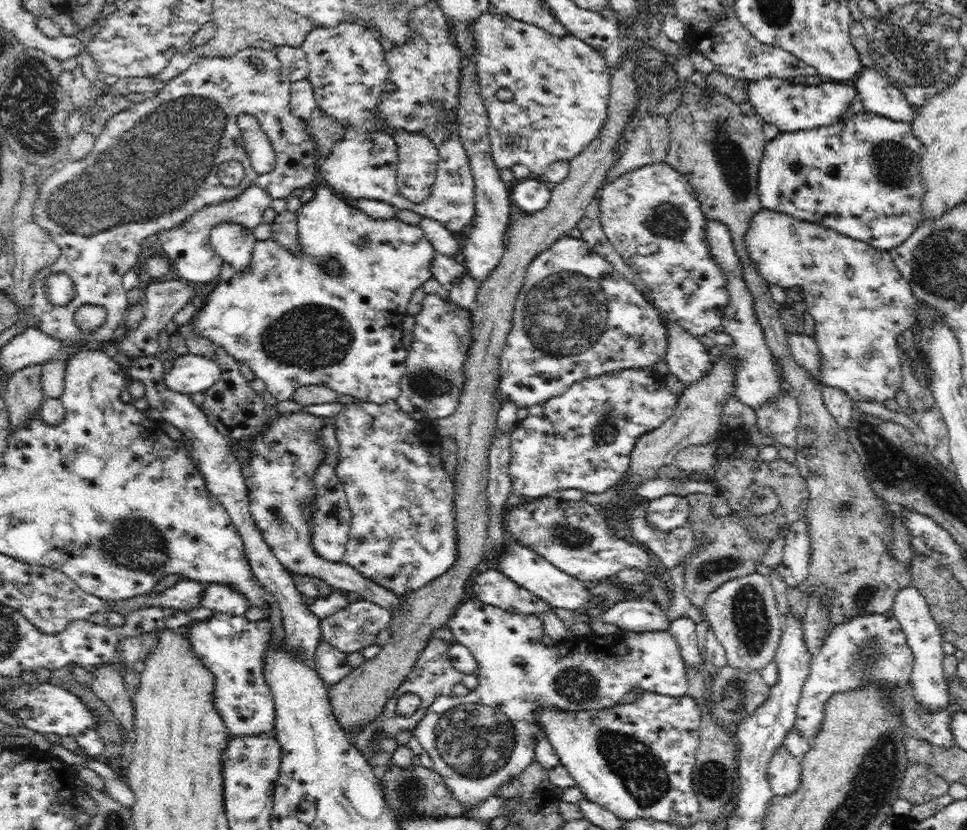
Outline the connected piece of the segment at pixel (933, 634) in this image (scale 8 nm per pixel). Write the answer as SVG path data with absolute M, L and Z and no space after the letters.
M913 583L901 588L896 595L893 604L893 613L900 621L902 630L905 632L907 643L911 648L914 664L910 675L911 692L913 699L917 700L925 710L946 710L950 706L950 694L948 692L948 682L943 673L943 658L945 657L942 648L942 637L937 627L936 621L931 616L931 612L926 599L920 591L914 587Z

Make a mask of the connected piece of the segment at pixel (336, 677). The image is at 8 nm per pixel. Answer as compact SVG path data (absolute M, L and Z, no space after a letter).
M320 636L320 642L318 642L314 654L314 667L327 684L340 682L353 669L348 664L346 654L328 644L322 636Z

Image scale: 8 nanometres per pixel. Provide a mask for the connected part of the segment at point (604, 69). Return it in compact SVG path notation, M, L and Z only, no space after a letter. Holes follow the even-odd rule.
M483 12L471 24L471 31L480 97L489 118L491 155L498 169L510 169L520 163L542 177L550 164L569 161L589 146L605 123L611 92L610 65L598 49L572 34L554 36L534 24L516 20L502 12ZM501 88L512 92L512 100L498 100L496 94Z

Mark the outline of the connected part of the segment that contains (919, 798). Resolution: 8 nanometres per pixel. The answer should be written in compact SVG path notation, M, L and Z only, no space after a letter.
M912 764L905 771L899 797L914 806L948 794L949 784L942 776L931 772L926 764Z

